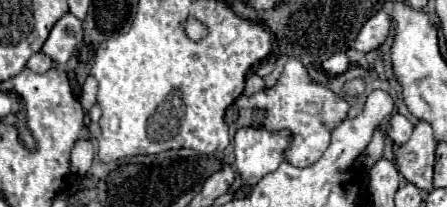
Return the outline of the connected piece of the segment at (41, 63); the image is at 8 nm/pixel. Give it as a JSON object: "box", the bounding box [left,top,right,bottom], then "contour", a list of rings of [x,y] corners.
{"box":[28,52,52,72],"contour":[[[38,52],[38,54],[34,54],[34,56],[30,56],[30,60],[28,60],[28,68],[32,70],[32,72],[46,72],[46,70],[50,70],[52,68],[52,60],[46,56],[46,54],[42,54],[42,52]]]}

